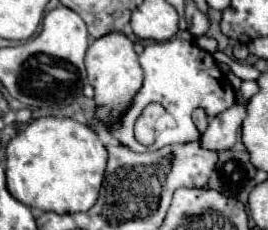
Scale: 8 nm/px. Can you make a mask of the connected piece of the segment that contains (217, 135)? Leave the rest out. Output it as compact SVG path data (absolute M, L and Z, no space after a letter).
M235 101L229 111L223 111L221 115L209 119L207 131L201 135L201 143L205 149L223 151L231 149L237 141L237 133L243 125L243 119L247 115L247 103Z

